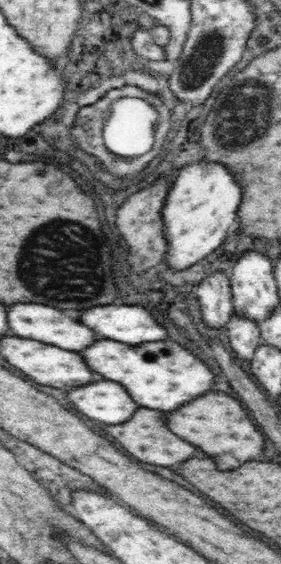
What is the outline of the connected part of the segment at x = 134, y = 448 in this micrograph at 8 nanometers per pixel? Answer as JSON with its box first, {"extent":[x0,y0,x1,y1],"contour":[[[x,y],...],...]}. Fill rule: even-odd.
{"extent":[101,409,201,467],"contour":[[[141,409],[141,411],[135,411],[135,419],[131,419],[131,423],[121,423],[119,427],[107,427],[107,425],[101,425],[103,431],[107,431],[111,437],[115,437],[131,455],[135,455],[139,461],[145,461],[145,463],[153,463],[153,465],[161,465],[161,467],[173,467],[173,465],[179,465],[179,463],[195,457],[197,453],[201,453],[197,447],[179,439],[177,435],[173,435],[167,429],[161,411]]]}

